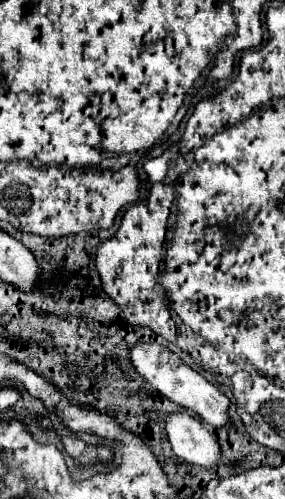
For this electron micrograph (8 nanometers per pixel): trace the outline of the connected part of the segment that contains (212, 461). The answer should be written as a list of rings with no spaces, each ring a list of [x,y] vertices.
[[[158,412],[152,414],[152,418],[166,422],[166,432],[172,450],[178,458],[200,468],[216,468],[220,464],[222,458],[220,444],[198,418],[192,418],[190,414],[184,412],[176,414]]]

